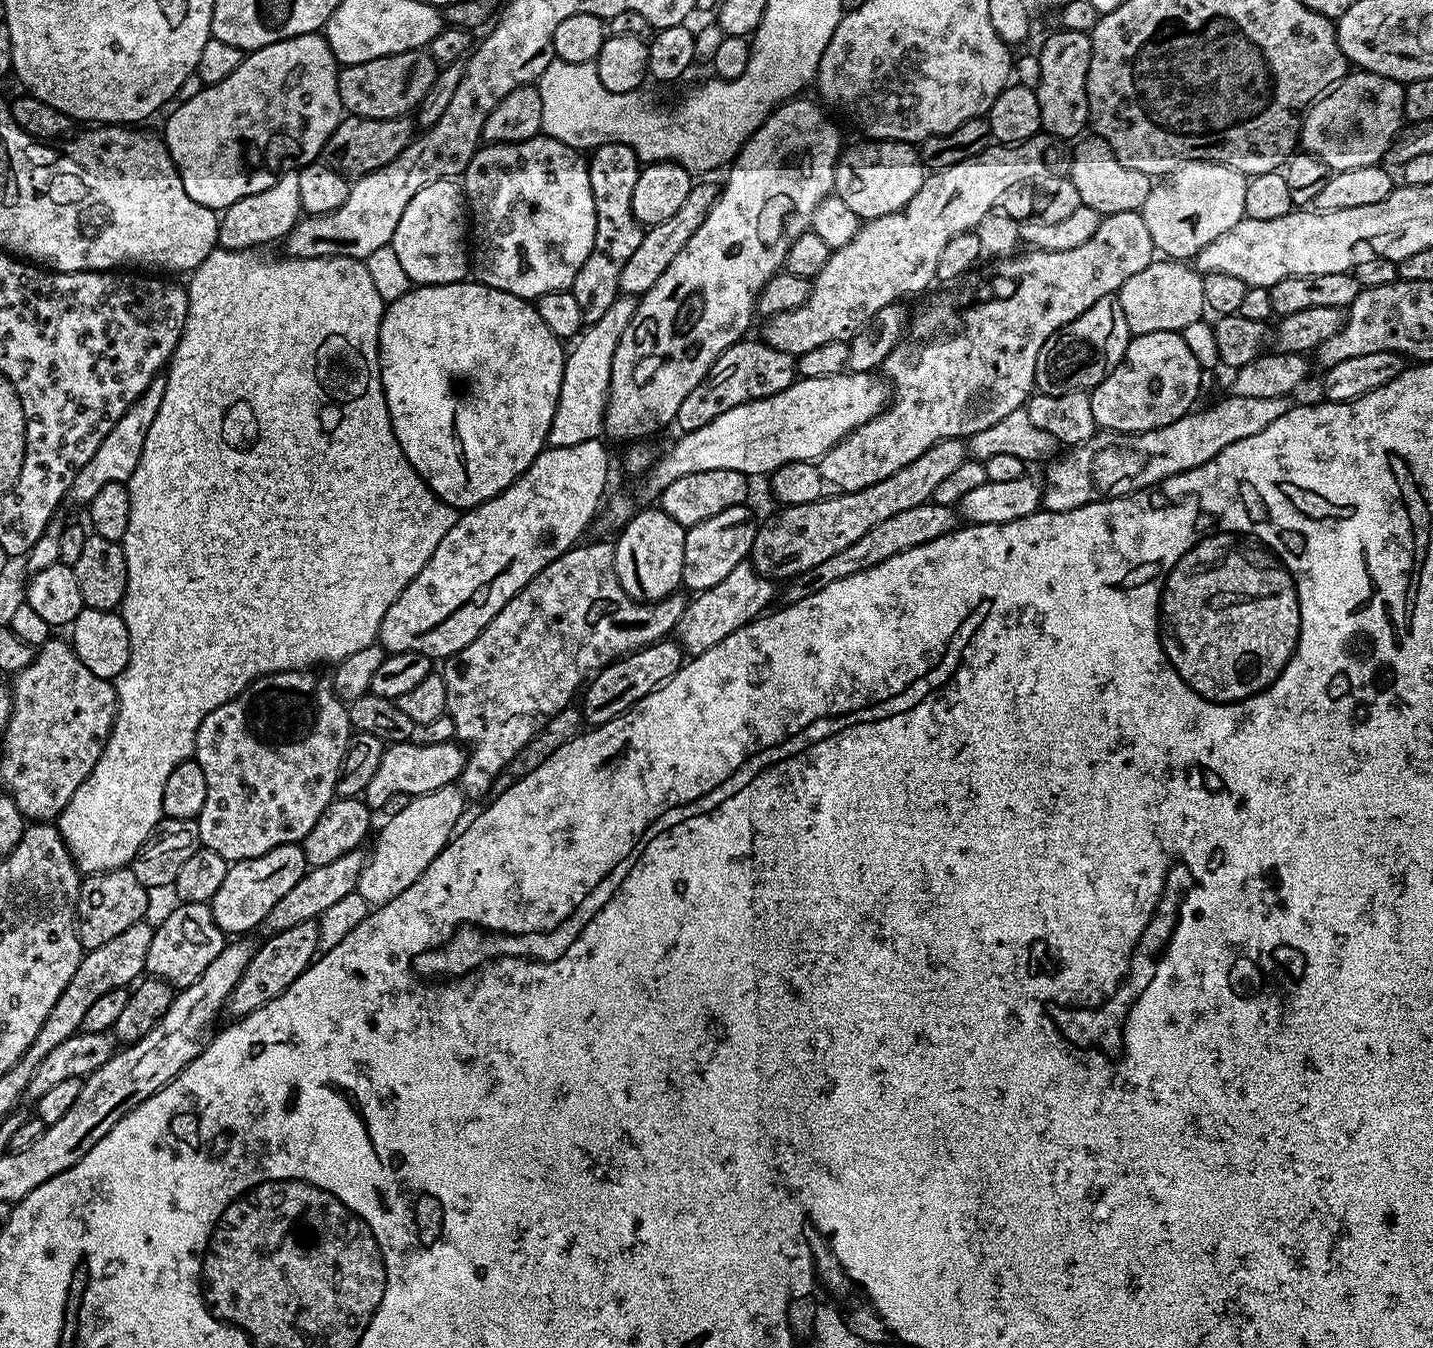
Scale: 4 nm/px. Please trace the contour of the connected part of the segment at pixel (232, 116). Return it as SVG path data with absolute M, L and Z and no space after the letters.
M279 40L270 46L259 48L256 52L247 53L244 61L238 66L238 70L234 70L234 74L230 74L230 78L222 78L222 82L201 87L199 89L201 92L196 92L189 100L182 101L169 114L168 125L164 128L162 139L168 146L168 152L172 156L172 161L176 164L176 169L180 171L182 186L186 186L186 194L190 194L190 198L194 198L194 202L213 210L223 210L234 202L238 202L238 198L246 198L250 194L270 190L270 186L274 186L277 176L282 171L280 160L288 160L287 167L289 169L300 170L303 169L303 164L314 163L323 153L330 134L334 134L334 130L340 125L340 121L345 115L342 102L338 98L338 78L340 73L335 67L332 67L333 69L328 68L326 61L319 60L314 49L296 48L296 46L298 46L296 40Z

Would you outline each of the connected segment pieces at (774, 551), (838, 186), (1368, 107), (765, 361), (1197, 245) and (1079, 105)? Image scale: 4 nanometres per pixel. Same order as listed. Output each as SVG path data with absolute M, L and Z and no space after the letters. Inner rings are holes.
M963 439L939 440L926 450L914 462L902 466L902 470L894 470L890 478L882 478L882 482L874 482L874 486L859 488L853 492L829 494L806 504L790 504L781 507L780 513L769 522L768 528L757 527L756 537L752 543L750 563L752 569L760 576L773 582L784 582L800 572L810 570L810 566L818 566L818 562L826 562L826 558L834 558L838 550L846 550L846 546L858 542L862 534L866 534L878 522L898 514L901 510L911 510L913 506L922 506L932 500L934 489L942 483L942 478L948 477L970 453ZM812 527L816 527L816 536L820 541L816 544L816 554L813 556L796 556L791 560L780 551L795 538L796 532L804 536Z
M863 142L857 148L852 148L843 153L840 157L840 161L836 164L836 182L834 185L835 195L842 198L842 202L846 202L846 206L850 206L850 210L854 210L854 214L858 214L861 221L873 220L874 218L882 218L886 214L894 214L901 211L910 202L910 198L914 198L914 194L918 194L918 190L922 186L924 177L926 175L926 169L921 161L919 151L911 144L902 144L899 142Z
M1356 70L1344 77L1335 88L1320 97L1303 113L1304 125L1299 125L1298 140L1303 151L1319 158L1330 170L1354 170L1362 166L1380 164L1388 155L1388 147L1405 123L1405 85L1376 73Z
M745 338L731 344L710 366L708 373L686 394L682 406L678 406L678 414L674 421L681 433L693 432L718 418L718 414L726 414L726 410L734 410L734 406L742 406L751 400L765 400L782 390L786 390L798 379L796 370L797 357L788 352L778 350L764 343L763 339Z
M1202 160L1185 162L1175 172L1153 183L1150 198L1146 198L1142 215L1156 249L1165 257L1181 262L1195 258L1207 244L1214 242L1214 238L1226 234L1238 221L1245 219L1247 185L1248 180L1244 173L1225 164L1210 164Z
M1059 31L1046 37L1044 45L1038 49L1042 78L1038 78L1038 86L1034 91L1040 107L1041 129L1057 140L1072 142L1081 135L1079 132L1083 128L1087 129L1090 124L1086 78L1090 70L1092 38L1086 32Z

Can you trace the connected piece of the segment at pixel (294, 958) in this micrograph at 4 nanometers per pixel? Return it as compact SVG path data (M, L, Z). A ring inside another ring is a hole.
M316 920L298 922L298 926L290 926L290 930L271 933L268 941L253 954L244 968L244 973L236 980L232 993L226 996L226 1008L236 1018L249 1016L254 1010L266 1006L282 993L311 966L320 948L320 928Z

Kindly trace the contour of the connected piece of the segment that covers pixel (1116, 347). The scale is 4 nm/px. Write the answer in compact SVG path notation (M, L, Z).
M1115 295L1103 296L1074 322L1062 326L1038 350L1036 388L1046 394L1088 392L1096 388L1118 366L1128 345L1130 333L1126 317Z

